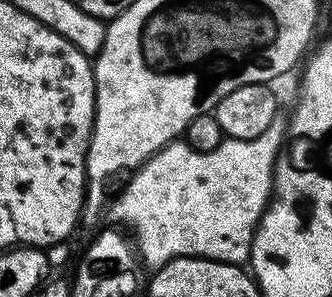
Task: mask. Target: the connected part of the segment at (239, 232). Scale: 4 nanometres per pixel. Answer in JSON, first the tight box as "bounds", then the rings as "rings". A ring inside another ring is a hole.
{"bounds":[109,120,286,267],"rings":[[[275,120],[254,140],[224,138],[220,145],[214,145],[209,149],[210,153],[189,149],[185,153],[185,177],[181,178],[177,178],[176,173],[177,160],[181,157],[180,144],[165,145],[137,166],[130,176],[134,177],[126,183],[125,190],[114,199],[109,213],[118,221],[118,226],[126,225],[121,227],[131,234],[132,244],[140,260],[142,257],[147,264],[153,265],[152,267],[165,265],[172,258],[183,256],[226,261],[228,265],[248,262],[249,244],[253,241],[254,232],[272,198],[273,173],[286,137],[286,126],[280,120]],[[184,237],[185,249],[177,245]]]}

